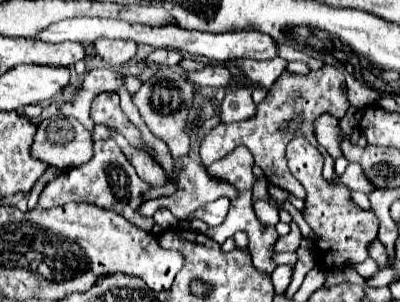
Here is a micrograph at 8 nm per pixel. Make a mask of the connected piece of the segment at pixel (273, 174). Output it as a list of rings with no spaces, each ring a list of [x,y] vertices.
[[[325,65],[323,69],[311,71],[305,77],[285,71],[273,83],[265,101],[257,107],[257,115],[253,119],[249,119],[245,123],[219,123],[209,135],[205,135],[205,139],[201,141],[201,159],[205,165],[211,165],[213,161],[217,161],[223,155],[227,155],[229,151],[233,151],[233,147],[245,145],[253,153],[255,163],[263,169],[263,173],[271,185],[281,187],[299,199],[305,199],[305,187],[293,177],[293,173],[287,167],[287,159],[285,159],[285,147],[295,137],[295,133],[281,135],[281,131],[277,131],[277,127],[281,127],[281,123],[285,123],[285,119],[289,119],[289,115],[293,115],[293,111],[301,111],[301,115],[305,115],[305,123],[301,123],[301,127],[297,129],[297,135],[303,135],[313,145],[317,145],[317,141],[313,139],[313,119],[317,115],[321,115],[321,111],[333,111],[333,115],[345,117],[347,109],[349,109],[349,101],[347,101],[345,77],[335,67]]]

